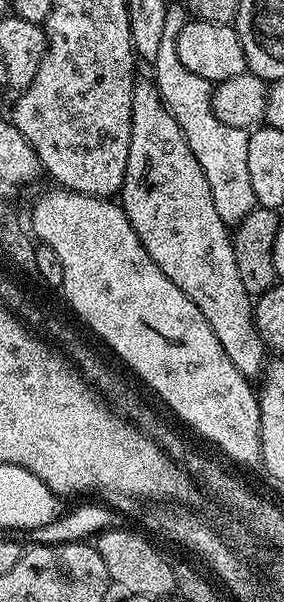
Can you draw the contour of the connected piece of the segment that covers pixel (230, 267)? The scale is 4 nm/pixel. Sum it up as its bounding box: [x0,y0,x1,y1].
[118,76,266,380]

